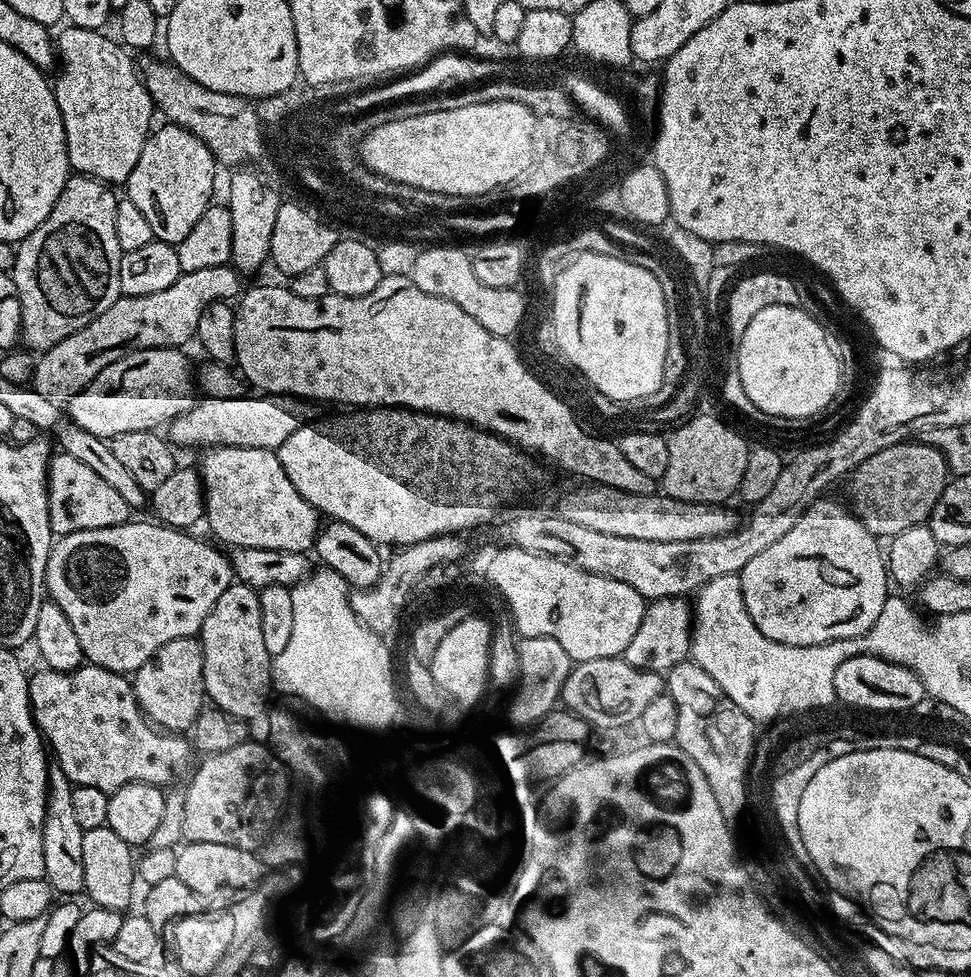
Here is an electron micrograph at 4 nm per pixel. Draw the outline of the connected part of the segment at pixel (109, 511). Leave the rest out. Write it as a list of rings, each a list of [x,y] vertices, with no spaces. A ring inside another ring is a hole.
[[[57,451],[48,461],[48,514],[50,526],[57,537],[78,530],[98,530],[126,524],[130,519],[130,509],[122,497],[107,482],[102,482],[90,466],[70,458],[70,454]]]

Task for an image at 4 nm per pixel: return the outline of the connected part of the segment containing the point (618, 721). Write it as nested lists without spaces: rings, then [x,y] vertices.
[[[620,656],[594,658],[579,661],[569,672],[564,683],[562,704],[593,729],[624,728],[627,724],[635,725],[646,705],[654,702],[654,698],[658,698],[665,688],[666,680],[661,673],[630,666],[630,662]]]

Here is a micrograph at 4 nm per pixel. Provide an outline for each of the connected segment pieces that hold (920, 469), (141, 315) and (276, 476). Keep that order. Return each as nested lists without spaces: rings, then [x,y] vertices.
[[[901,442],[878,450],[878,454],[866,458],[866,462],[858,465],[847,481],[847,484],[849,483],[847,503],[851,512],[859,518],[862,526],[866,526],[866,530],[870,530],[878,538],[891,538],[907,527],[925,523],[928,515],[934,510],[938,494],[942,494],[944,485],[950,479],[948,464],[938,449],[931,448],[923,442],[912,443],[916,442]]]
[[[226,263],[209,266],[207,270],[181,272],[174,286],[158,290],[158,294],[121,295],[110,310],[98,314],[98,318],[82,326],[82,330],[39,353],[30,387],[43,396],[62,398],[80,392],[101,370],[126,354],[151,348],[184,346],[187,340],[195,337],[198,318],[202,318],[202,310],[206,310],[206,306],[219,300],[232,302],[241,295],[240,280],[241,273],[231,263]]]
[[[210,448],[198,463],[204,485],[204,520],[208,528],[232,548],[261,548],[307,553],[322,527],[321,513],[286,478],[279,455],[273,450]]]

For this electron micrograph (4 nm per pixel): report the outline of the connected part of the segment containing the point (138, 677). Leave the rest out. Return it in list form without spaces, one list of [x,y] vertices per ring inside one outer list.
[[[183,636],[174,642],[166,642],[139,670],[131,677],[132,688],[136,691],[136,700],[140,703],[140,711],[156,725],[157,729],[173,734],[184,734],[189,731],[198,718],[198,714],[206,707],[204,694],[204,675],[202,674],[202,646],[196,636]]]

